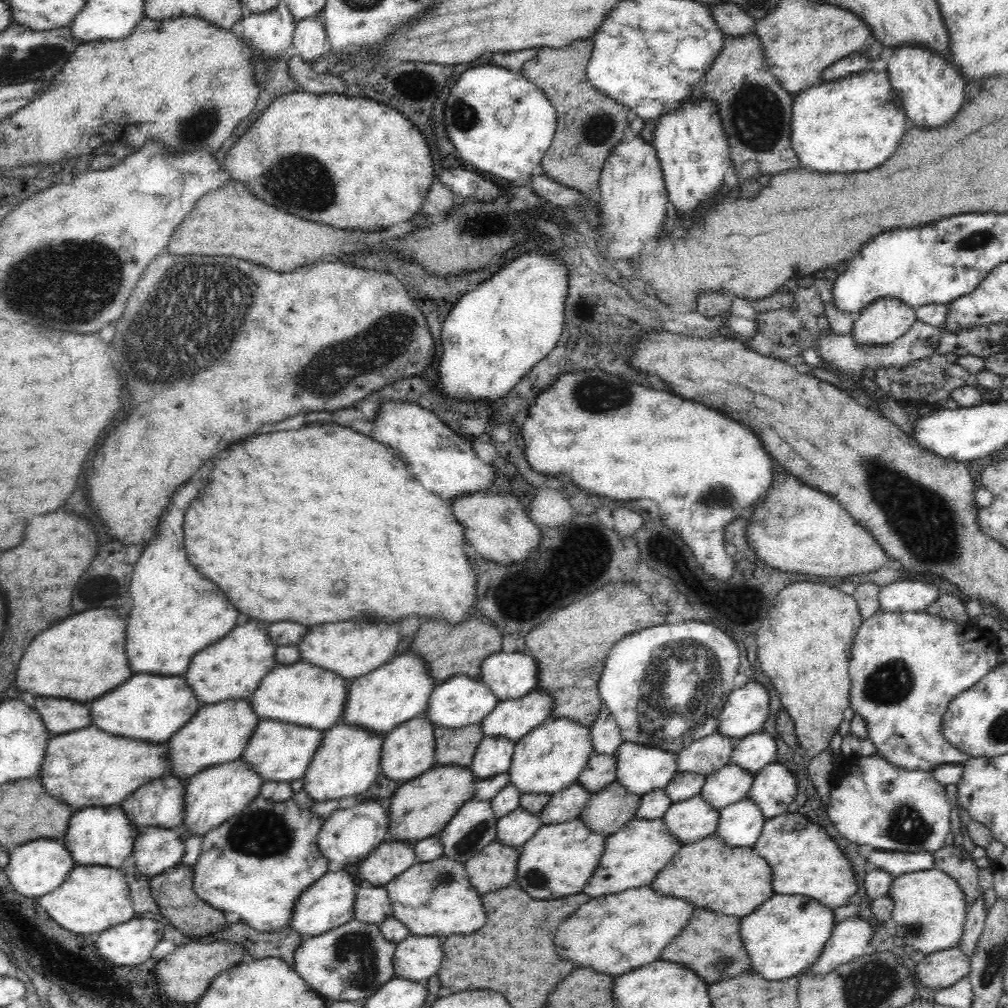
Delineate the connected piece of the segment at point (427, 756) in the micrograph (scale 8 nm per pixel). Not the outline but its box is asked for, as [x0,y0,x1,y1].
[380,715,435,784]

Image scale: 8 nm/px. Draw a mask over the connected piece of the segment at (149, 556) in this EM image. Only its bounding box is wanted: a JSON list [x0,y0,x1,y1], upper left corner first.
[126,478,238,676]

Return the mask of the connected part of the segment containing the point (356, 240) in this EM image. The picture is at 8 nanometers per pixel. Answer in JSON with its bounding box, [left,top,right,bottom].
[164,182,362,272]

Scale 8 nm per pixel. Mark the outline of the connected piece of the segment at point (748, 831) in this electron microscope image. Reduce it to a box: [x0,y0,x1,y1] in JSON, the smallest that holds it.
[714,798,765,847]

